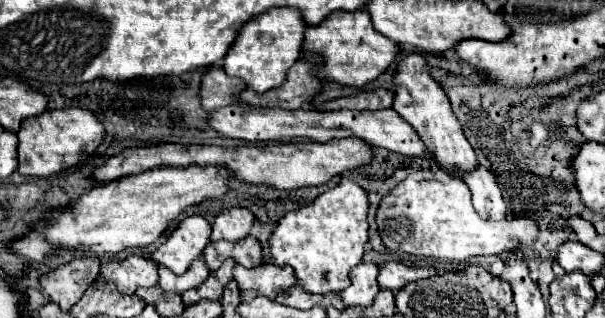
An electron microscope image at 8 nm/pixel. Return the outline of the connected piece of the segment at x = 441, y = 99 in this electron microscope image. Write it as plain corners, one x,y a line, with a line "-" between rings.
409,54
401,60
399,70
395,74
393,110
397,110
397,114
403,116
419,132
419,136
427,144
427,148
431,148
431,152
435,152
435,160
439,160
439,164
447,164
447,166
453,164
459,170
461,168
475,168
475,164
477,164
475,152
473,152
471,144
467,142
467,138
461,130
461,124
451,110
447,94
429,76
429,66
423,56

